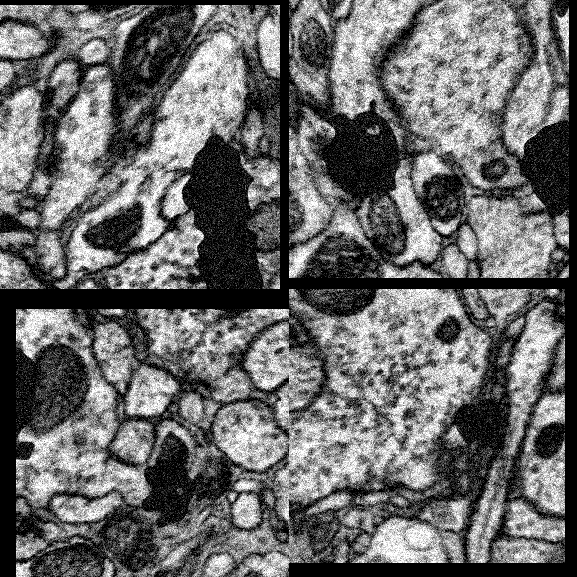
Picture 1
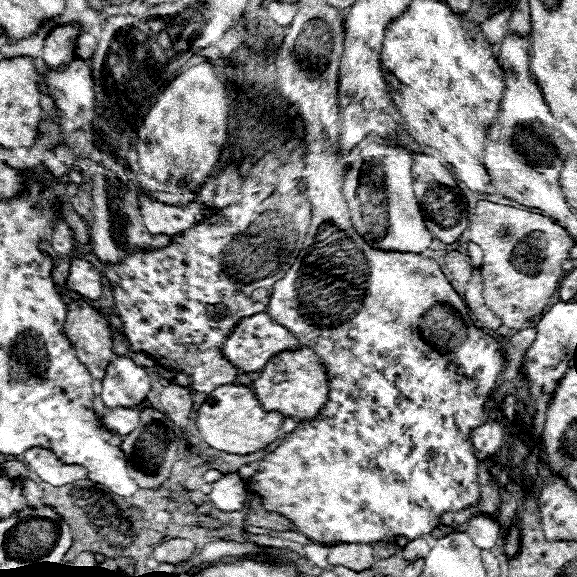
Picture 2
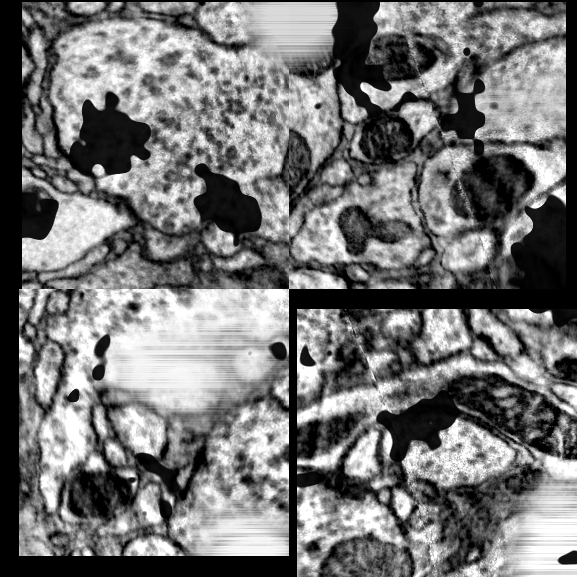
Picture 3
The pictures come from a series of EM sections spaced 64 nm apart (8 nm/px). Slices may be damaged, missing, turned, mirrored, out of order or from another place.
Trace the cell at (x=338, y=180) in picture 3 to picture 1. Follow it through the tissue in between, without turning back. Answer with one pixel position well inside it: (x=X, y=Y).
(x=456, y=265)

